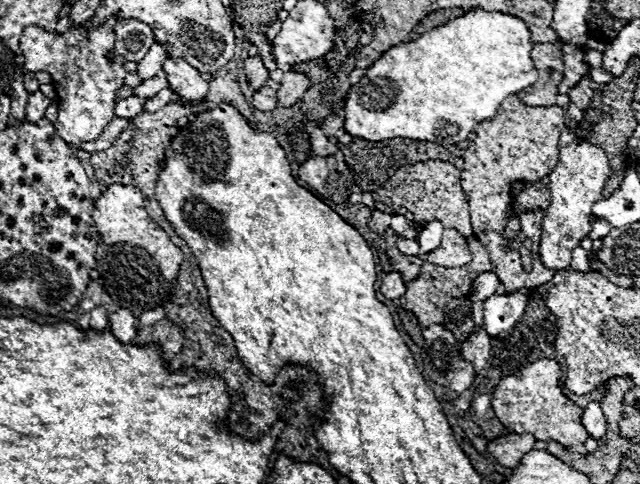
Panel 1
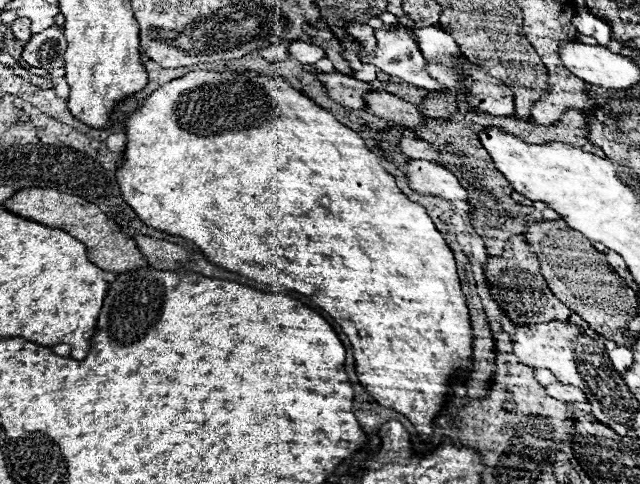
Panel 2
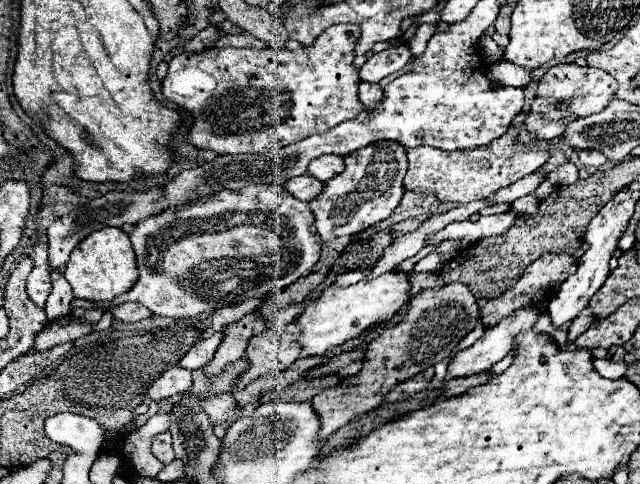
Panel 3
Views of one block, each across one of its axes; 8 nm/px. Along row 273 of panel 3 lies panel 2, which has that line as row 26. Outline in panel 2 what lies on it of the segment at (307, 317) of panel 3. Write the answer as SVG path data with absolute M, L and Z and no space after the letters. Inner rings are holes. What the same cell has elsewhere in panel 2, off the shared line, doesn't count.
M388 24L388 28L384 28L384 30L374 30L374 36L378 40L378 50L372 52L372 54L366 54L364 44L358 42L360 58L362 58L364 64L374 64L382 72L386 72L390 76L396 76L396 78L400 78L400 80L404 80L404 82L408 82L408 84L412 84L416 88L426 88L430 92L448 92L448 90L444 90L444 86L438 80L432 80L432 76L426 72L426 60L422 58L420 48L414 42L414 36L412 36L410 28Z

